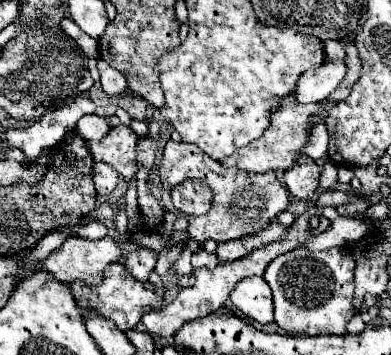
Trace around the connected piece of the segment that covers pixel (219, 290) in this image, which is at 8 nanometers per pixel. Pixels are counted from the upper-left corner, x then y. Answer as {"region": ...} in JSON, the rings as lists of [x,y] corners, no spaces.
{"region":[[[304,213],[304,215],[296,217],[290,227],[286,227],[286,235],[284,235],[282,241],[272,241],[272,243],[268,243],[264,247],[258,247],[250,255],[246,255],[242,259],[218,263],[212,271],[208,267],[194,269],[196,283],[192,287],[186,287],[184,291],[180,291],[178,297],[168,307],[164,307],[166,311],[152,311],[152,313],[144,313],[142,315],[142,325],[146,327],[146,333],[152,335],[152,337],[166,337],[168,339],[186,321],[192,321],[192,319],[198,319],[198,317],[206,317],[206,315],[218,311],[228,301],[228,295],[230,295],[234,283],[238,283],[244,277],[252,277],[252,275],[262,277],[266,267],[270,265],[270,261],[274,261],[276,257],[280,257],[280,255],[284,255],[284,253],[288,253],[288,251],[292,251],[296,247],[302,247],[308,239],[312,239],[312,225],[310,225],[310,217]]]}

